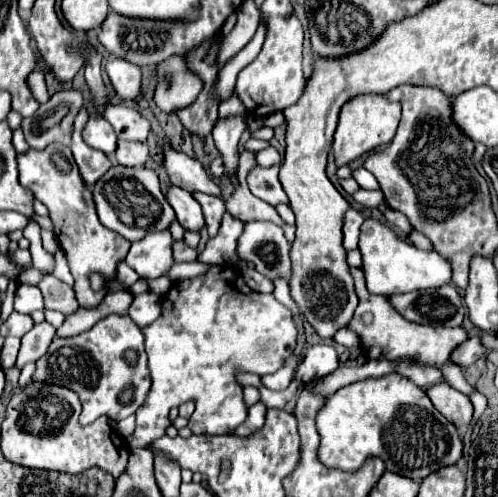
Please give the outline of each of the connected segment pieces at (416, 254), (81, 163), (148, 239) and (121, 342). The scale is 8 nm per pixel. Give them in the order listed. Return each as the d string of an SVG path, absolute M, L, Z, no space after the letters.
M367 218L363 222L359 236L359 252L363 254L363 272L367 280L367 290L371 294L393 296L413 290L433 290L451 284L453 268L447 258L443 258L435 250L419 250L413 244L399 240L391 232L391 228L387 228L379 220Z
M81 108L77 118L75 118L75 132L73 132L73 144L71 144L71 150L73 150L73 156L75 156L75 162L79 166L79 172L81 172L81 178L85 180L87 186L93 186L97 182L97 178L101 178L113 164L109 160L107 154L103 154L101 150L95 150L91 146L87 146L81 138L81 128L85 126L89 118L89 112L87 108Z
M169 230L147 234L141 242L131 244L131 250L129 250L125 262L141 278L147 278L147 280L159 278L173 264L171 244L173 244L173 238L171 238Z
M107 316L99 320L93 326L93 330L79 334L79 338L53 338L47 354L37 360L37 370L33 374L33 380L61 384L77 392L83 404L83 412L79 418L81 424L91 424L99 416L109 416L119 422L135 414L135 410L145 402L149 394L151 378L147 368L147 354L143 348L143 332L129 316Z

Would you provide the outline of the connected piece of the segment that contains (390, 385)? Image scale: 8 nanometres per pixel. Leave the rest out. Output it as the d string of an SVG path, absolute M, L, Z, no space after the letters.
M397 374L367 378L339 388L319 410L317 432L321 436L317 458L327 468L357 470L367 456L379 456L387 462L387 470L421 480L441 466L455 464L463 454L463 442L455 426L433 408L423 388Z

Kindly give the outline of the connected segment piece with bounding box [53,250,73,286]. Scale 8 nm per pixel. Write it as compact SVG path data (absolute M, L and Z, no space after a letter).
M61 250L55 252L55 272L53 272L53 276L59 278L59 280L63 280L65 284L73 286L73 276L71 276L71 272L69 272L69 266L67 266L65 256L61 254Z

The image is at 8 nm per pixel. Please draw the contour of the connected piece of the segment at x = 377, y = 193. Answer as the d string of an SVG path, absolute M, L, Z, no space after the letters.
M357 190L353 194L353 198L355 198L355 202L359 202L365 208L377 208L383 202L381 190L373 190L373 192L371 190Z

